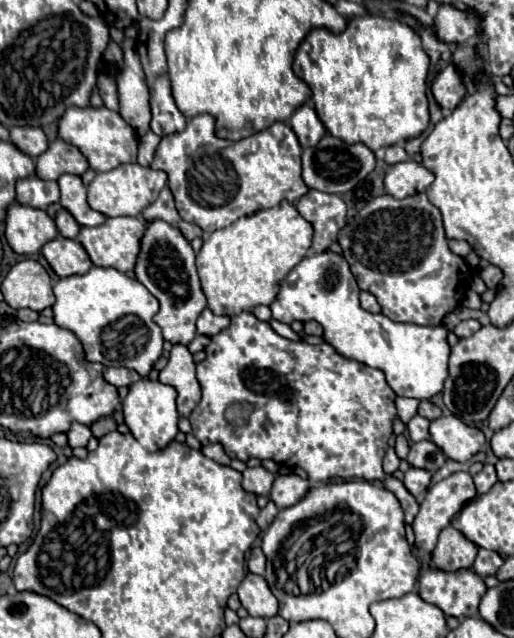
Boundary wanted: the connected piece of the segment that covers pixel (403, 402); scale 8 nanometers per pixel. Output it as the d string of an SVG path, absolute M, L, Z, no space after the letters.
M398 398L396 400L396 408L398 408L398 416L402 418L402 422L406 424L414 414L416 414L416 410L418 410L418 406L420 406L420 400L416 400L416 398Z

